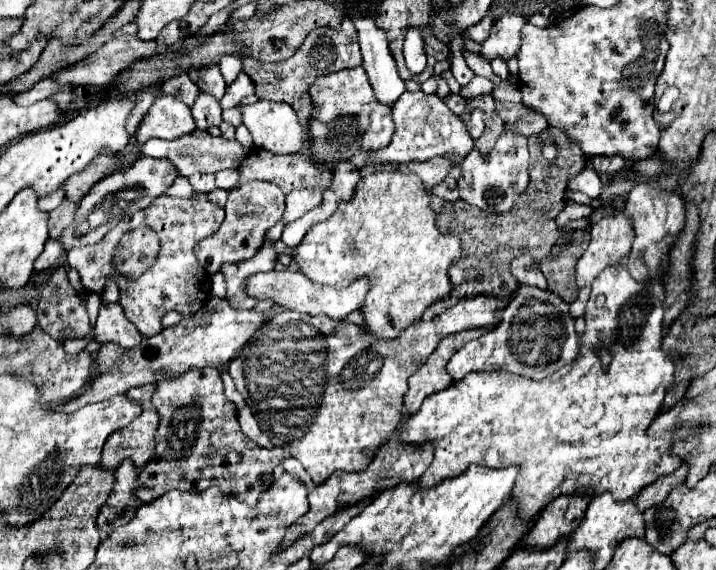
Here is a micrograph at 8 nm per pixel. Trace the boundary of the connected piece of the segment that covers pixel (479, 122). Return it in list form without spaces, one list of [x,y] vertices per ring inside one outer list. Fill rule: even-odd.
[[[471,110],[469,114],[465,114],[463,122],[465,122],[465,126],[467,126],[473,140],[483,134],[483,112],[481,110]]]

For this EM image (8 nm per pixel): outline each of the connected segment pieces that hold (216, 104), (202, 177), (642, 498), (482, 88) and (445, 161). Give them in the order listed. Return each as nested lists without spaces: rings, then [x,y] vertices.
[[[199,92],[195,104],[191,106],[191,112],[195,114],[196,127],[206,131],[212,126],[219,126],[222,122],[222,108],[219,100],[213,98],[207,92]]]
[[[195,174],[189,178],[191,180],[191,186],[195,190],[201,190],[201,192],[211,192],[213,184],[215,184],[214,174]]]
[[[681,464],[675,472],[657,478],[653,484],[647,484],[637,494],[637,506],[639,506],[639,510],[647,510],[647,508],[663,502],[667,498],[667,492],[671,492],[671,488],[675,488],[675,486],[679,486],[679,484],[685,482],[687,470],[689,470],[689,466],[687,464]]]
[[[475,76],[467,86],[461,88],[461,96],[463,98],[473,98],[473,96],[479,96],[479,94],[489,94],[493,90],[493,82],[489,84],[483,84],[483,76]]]
[[[437,156],[437,158],[425,160],[425,162],[411,160],[411,162],[407,162],[407,166],[409,166],[411,172],[415,172],[415,174],[423,180],[425,188],[431,190],[433,186],[441,184],[441,182],[447,178],[447,174],[451,172],[451,168],[453,168],[455,164],[453,164],[453,160],[447,158],[447,156]]]

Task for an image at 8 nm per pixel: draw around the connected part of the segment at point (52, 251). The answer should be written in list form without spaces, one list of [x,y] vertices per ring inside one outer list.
[[[49,238],[45,242],[45,250],[41,252],[39,260],[35,262],[35,270],[47,270],[47,268],[51,268],[53,264],[59,262],[59,258],[63,256],[63,252],[65,252],[65,248],[63,248],[61,240],[59,238]]]

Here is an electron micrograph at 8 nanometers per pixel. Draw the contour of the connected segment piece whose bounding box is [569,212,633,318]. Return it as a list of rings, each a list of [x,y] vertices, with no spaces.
[[[611,212],[609,216],[603,216],[599,222],[591,224],[591,242],[589,242],[589,248],[577,260],[577,286],[579,286],[579,296],[577,296],[577,300],[569,308],[569,312],[571,312],[573,318],[583,316],[585,302],[589,298],[591,282],[595,280],[595,276],[607,264],[619,264],[621,258],[631,250],[631,244],[633,244],[633,224],[631,224],[631,218],[625,212]]]

